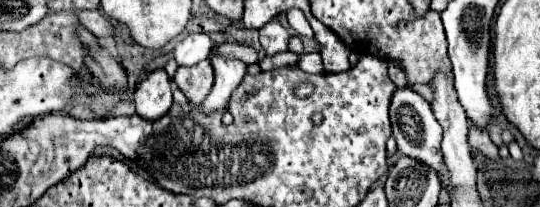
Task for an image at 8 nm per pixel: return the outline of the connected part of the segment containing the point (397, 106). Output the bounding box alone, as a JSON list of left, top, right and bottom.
[390,89,452,191]

